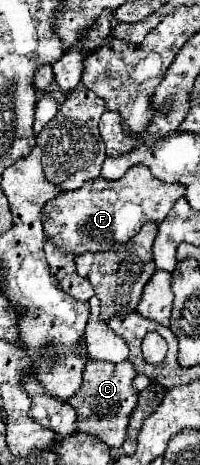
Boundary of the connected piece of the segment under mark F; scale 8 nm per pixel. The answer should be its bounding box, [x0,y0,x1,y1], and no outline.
[44,165,184,255]

